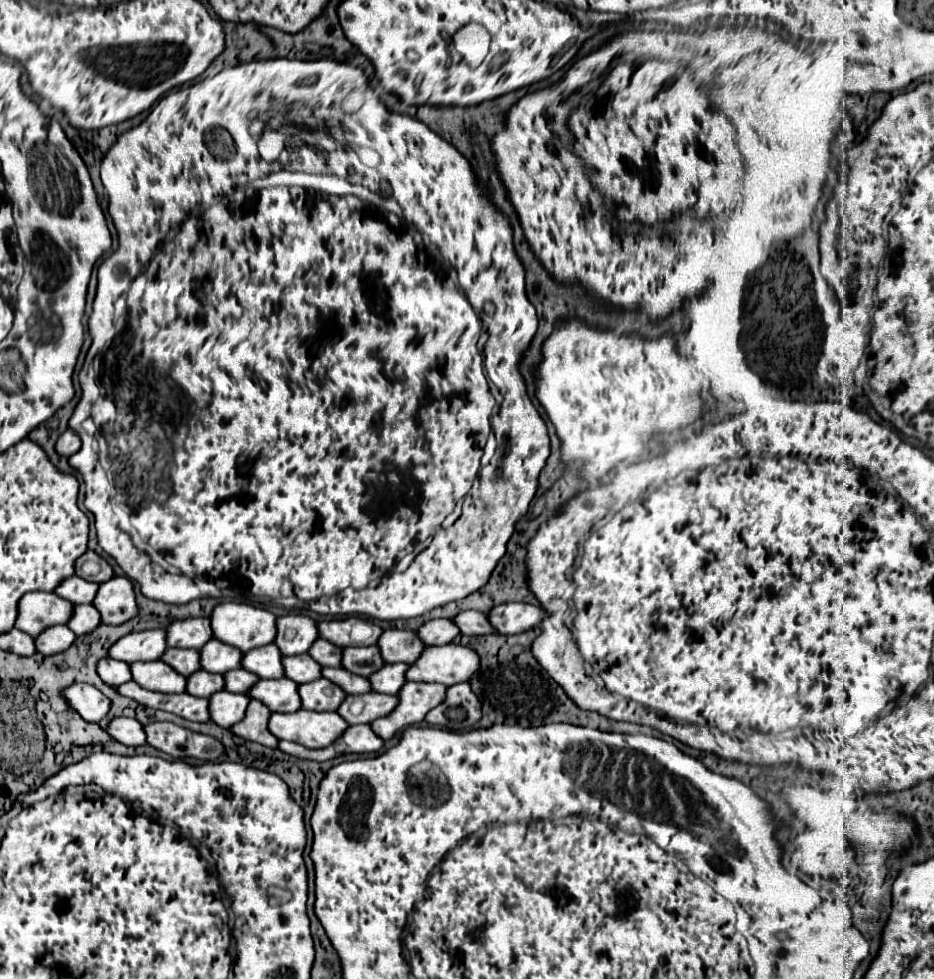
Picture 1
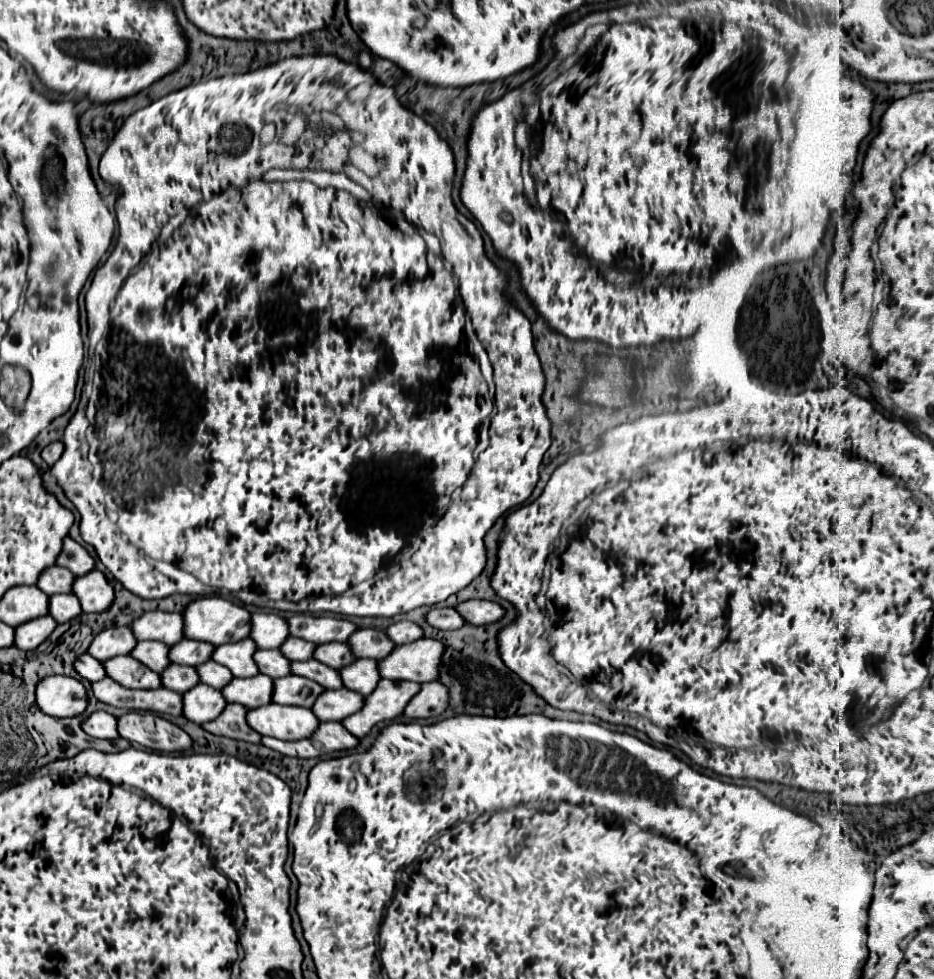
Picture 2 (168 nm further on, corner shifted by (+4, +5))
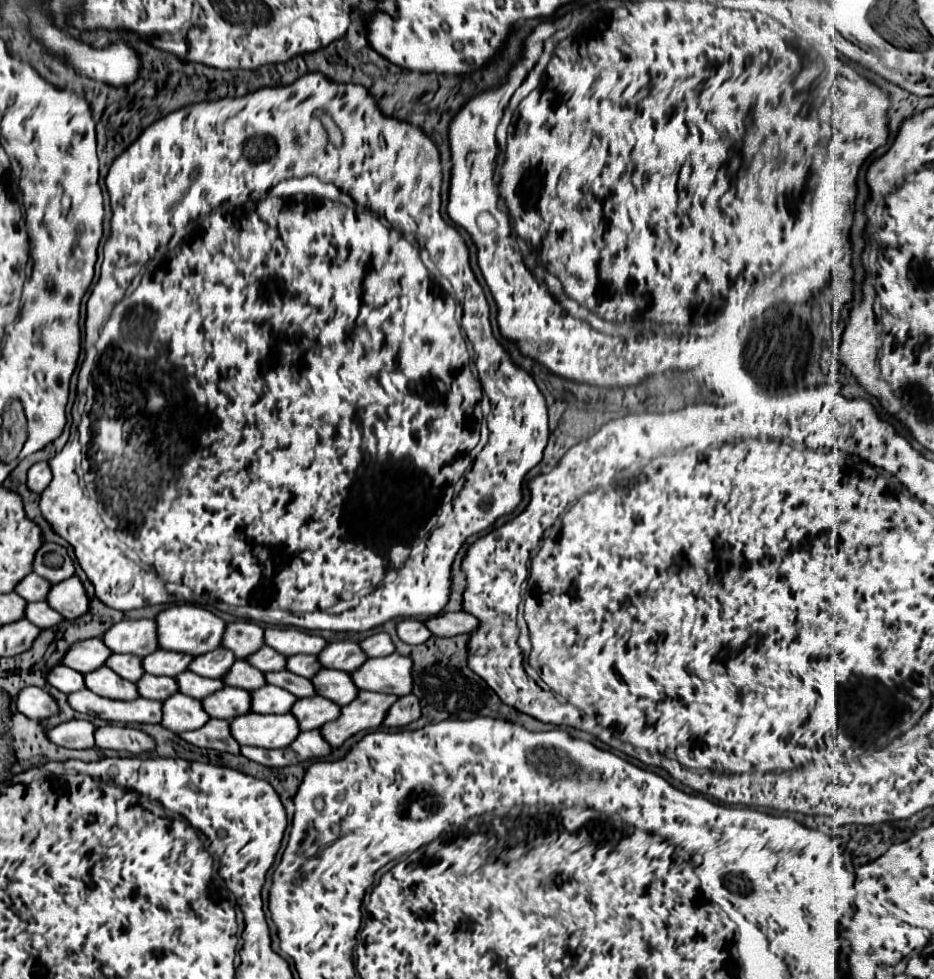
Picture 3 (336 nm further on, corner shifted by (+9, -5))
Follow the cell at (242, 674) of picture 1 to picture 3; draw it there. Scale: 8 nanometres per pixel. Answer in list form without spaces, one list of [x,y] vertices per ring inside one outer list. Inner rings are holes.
[[[185,672],[185,674],[179,674],[177,676],[177,684],[179,684],[179,690],[191,698],[197,698],[197,700],[203,700],[207,698],[209,694],[221,690],[225,684],[221,680],[211,680],[211,678],[203,678],[195,672]]]

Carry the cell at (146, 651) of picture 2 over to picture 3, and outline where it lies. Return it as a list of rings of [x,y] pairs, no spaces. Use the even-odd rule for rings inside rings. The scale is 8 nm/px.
[[[111,654],[107,666],[129,682],[139,682],[139,678],[145,674],[143,658],[133,654]]]

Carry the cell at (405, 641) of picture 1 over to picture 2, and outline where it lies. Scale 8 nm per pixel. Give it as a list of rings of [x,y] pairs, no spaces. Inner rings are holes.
[[[374,628],[356,630],[350,636],[348,644],[356,658],[372,658],[372,660],[380,660],[388,656],[394,648],[394,642],[382,630],[374,630]]]

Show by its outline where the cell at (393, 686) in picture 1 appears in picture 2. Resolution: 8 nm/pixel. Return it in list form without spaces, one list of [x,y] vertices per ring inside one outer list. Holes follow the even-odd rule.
[[[356,658],[354,664],[348,664],[346,668],[340,668],[338,674],[342,676],[344,688],[354,690],[354,692],[358,692],[362,696],[368,696],[376,688],[376,684],[380,680],[376,660]]]

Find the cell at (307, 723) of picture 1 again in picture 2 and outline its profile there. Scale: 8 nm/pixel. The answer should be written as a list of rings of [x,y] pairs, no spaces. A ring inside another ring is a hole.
[[[266,704],[262,708],[248,710],[246,722],[260,736],[272,736],[278,740],[302,740],[308,738],[316,728],[318,720],[310,708]]]

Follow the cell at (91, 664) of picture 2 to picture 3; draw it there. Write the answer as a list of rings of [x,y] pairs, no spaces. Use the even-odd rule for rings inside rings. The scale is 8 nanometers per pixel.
[[[61,664],[49,672],[49,684],[65,694],[71,694],[71,692],[79,692],[85,688],[85,678],[81,672]]]

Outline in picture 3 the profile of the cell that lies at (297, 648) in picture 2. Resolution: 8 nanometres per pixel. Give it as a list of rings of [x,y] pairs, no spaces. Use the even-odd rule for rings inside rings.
[[[269,646],[257,650],[257,654],[253,654],[253,658],[247,658],[247,662],[253,662],[253,666],[257,666],[261,672],[275,672],[287,668],[287,656],[279,654]]]

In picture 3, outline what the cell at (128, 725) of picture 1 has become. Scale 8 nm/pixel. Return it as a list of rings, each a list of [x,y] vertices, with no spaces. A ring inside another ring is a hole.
[[[71,720],[47,732],[49,740],[63,748],[93,748],[95,726],[89,720]]]

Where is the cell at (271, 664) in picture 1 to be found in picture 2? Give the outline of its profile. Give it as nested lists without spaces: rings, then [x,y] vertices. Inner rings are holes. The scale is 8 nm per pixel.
[[[248,638],[238,644],[222,644],[222,648],[214,648],[212,660],[226,666],[234,676],[256,676],[258,668],[252,660],[254,652],[256,644]]]

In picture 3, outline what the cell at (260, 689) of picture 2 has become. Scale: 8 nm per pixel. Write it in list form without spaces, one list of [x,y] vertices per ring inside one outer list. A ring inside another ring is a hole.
[[[223,686],[217,694],[211,694],[203,700],[203,708],[211,718],[233,720],[251,712],[251,694],[243,688]]]

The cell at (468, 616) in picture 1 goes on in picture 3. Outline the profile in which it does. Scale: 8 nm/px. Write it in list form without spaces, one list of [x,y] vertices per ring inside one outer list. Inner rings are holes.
[[[403,620],[403,622],[399,622],[397,624],[397,634],[407,644],[421,644],[427,638],[433,636],[429,632],[429,628],[425,626],[425,622],[421,622],[421,620]]]

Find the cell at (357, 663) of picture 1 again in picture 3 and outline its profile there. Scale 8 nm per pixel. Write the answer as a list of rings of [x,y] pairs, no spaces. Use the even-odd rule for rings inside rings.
[[[297,654],[297,656],[289,658],[289,668],[287,670],[295,672],[299,676],[305,676],[305,678],[313,678],[321,668],[323,666],[321,666],[317,656],[301,656],[301,654]]]

